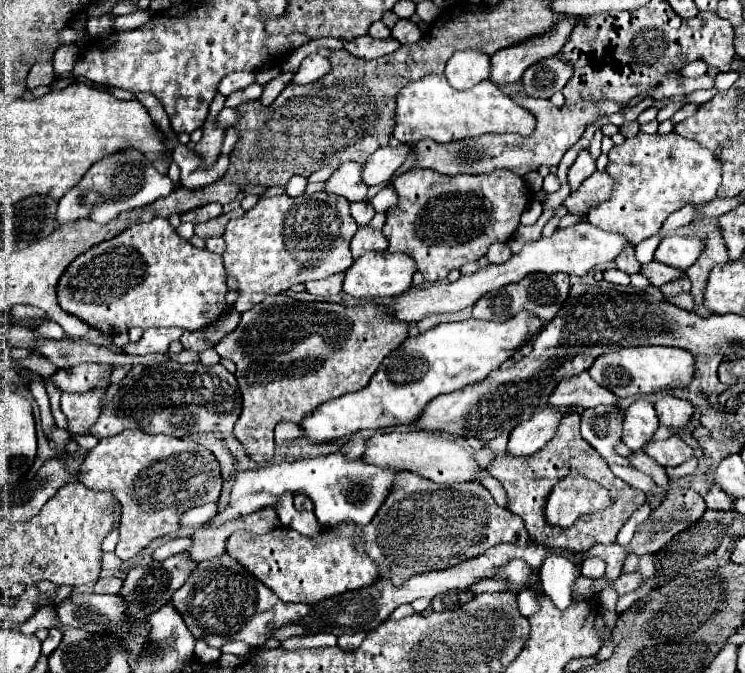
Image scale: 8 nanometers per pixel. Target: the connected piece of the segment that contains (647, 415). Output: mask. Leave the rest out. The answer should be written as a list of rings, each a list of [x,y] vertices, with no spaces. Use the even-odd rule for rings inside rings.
[[[638,398],[624,412],[622,442],[632,450],[640,450],[654,436],[656,428],[658,428],[658,416],[654,412],[654,406],[648,400]]]

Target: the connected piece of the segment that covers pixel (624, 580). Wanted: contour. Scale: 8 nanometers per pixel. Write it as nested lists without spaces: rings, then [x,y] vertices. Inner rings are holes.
[[[630,572],[630,574],[622,574],[616,582],[614,582],[614,588],[620,592],[620,594],[626,594],[626,592],[632,592],[636,590],[640,584],[642,584],[642,574],[640,572]]]

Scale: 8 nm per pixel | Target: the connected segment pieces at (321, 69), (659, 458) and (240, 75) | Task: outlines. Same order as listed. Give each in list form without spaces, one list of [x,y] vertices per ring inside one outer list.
[[[310,54],[302,64],[300,70],[294,74],[294,84],[312,84],[320,78],[324,78],[330,72],[330,60],[320,54]]]
[[[670,436],[666,440],[650,440],[642,450],[664,468],[680,466],[686,458],[692,456],[692,448],[678,436]]]
[[[232,72],[226,78],[222,78],[222,82],[218,86],[218,92],[224,94],[224,96],[228,96],[230,92],[248,88],[248,84],[252,84],[252,82],[256,82],[254,72]]]

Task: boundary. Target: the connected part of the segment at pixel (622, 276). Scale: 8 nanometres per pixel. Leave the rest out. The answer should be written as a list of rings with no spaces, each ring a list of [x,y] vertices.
[[[612,268],[612,270],[606,270],[604,272],[604,280],[612,282],[612,284],[620,284],[620,286],[628,286],[630,284],[630,276],[618,268]]]

